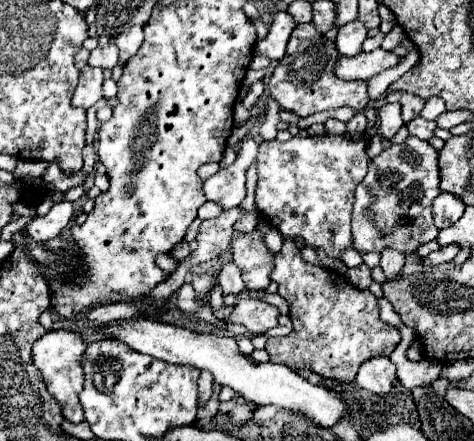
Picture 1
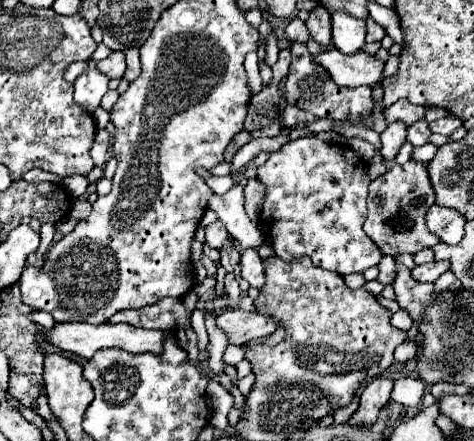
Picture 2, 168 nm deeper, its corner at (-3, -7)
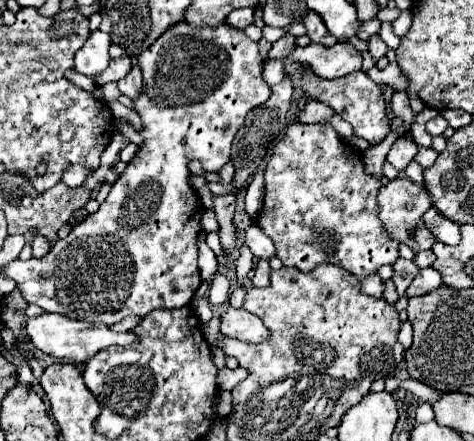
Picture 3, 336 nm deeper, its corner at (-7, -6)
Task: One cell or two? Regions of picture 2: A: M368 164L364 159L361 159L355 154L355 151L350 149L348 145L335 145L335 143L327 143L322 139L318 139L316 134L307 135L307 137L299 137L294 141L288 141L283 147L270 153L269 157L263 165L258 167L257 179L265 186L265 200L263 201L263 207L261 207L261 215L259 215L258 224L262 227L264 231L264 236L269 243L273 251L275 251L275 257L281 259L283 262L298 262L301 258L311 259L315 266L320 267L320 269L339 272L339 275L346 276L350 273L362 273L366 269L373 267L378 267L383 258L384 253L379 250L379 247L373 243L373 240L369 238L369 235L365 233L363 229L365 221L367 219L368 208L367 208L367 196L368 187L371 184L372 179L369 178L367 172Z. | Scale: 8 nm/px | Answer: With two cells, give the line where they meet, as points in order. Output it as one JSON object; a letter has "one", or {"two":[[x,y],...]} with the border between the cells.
{"A":"one"}

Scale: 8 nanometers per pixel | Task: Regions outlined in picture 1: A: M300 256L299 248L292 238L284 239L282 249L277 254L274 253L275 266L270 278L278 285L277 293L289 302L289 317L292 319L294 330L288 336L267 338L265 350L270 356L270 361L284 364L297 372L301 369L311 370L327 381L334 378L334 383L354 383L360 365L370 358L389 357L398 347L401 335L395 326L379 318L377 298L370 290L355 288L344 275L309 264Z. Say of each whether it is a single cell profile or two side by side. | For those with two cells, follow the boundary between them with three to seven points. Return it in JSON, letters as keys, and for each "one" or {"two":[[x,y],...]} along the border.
{"A":"one"}

